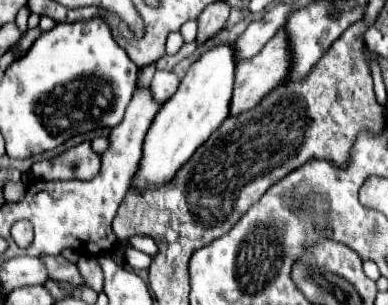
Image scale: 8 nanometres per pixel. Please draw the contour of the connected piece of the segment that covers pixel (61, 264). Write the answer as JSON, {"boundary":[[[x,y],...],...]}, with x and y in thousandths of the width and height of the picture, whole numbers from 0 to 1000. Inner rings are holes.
{"boundary":[[[152,833],[152,839],[116,839],[116,846],[106,846],[106,852],[116,859],[116,872],[121,872],[121,885],[126,885],[126,905],[131,905],[137,918],[178,925],[178,931],[188,931],[188,938],[214,938],[214,931],[219,931],[214,905],[204,898],[198,866],[178,859],[178,852],[162,846],[157,833]]]}

